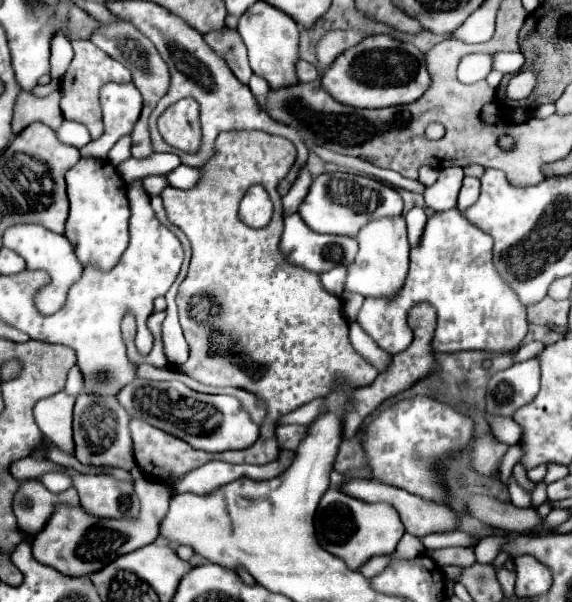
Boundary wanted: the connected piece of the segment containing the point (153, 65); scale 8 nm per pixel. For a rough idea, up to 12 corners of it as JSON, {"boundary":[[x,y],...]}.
{"boundary":[[128,21],[102,25],[90,41],[124,63],[144,99],[132,157],[150,155],[148,117],[170,71]]}

